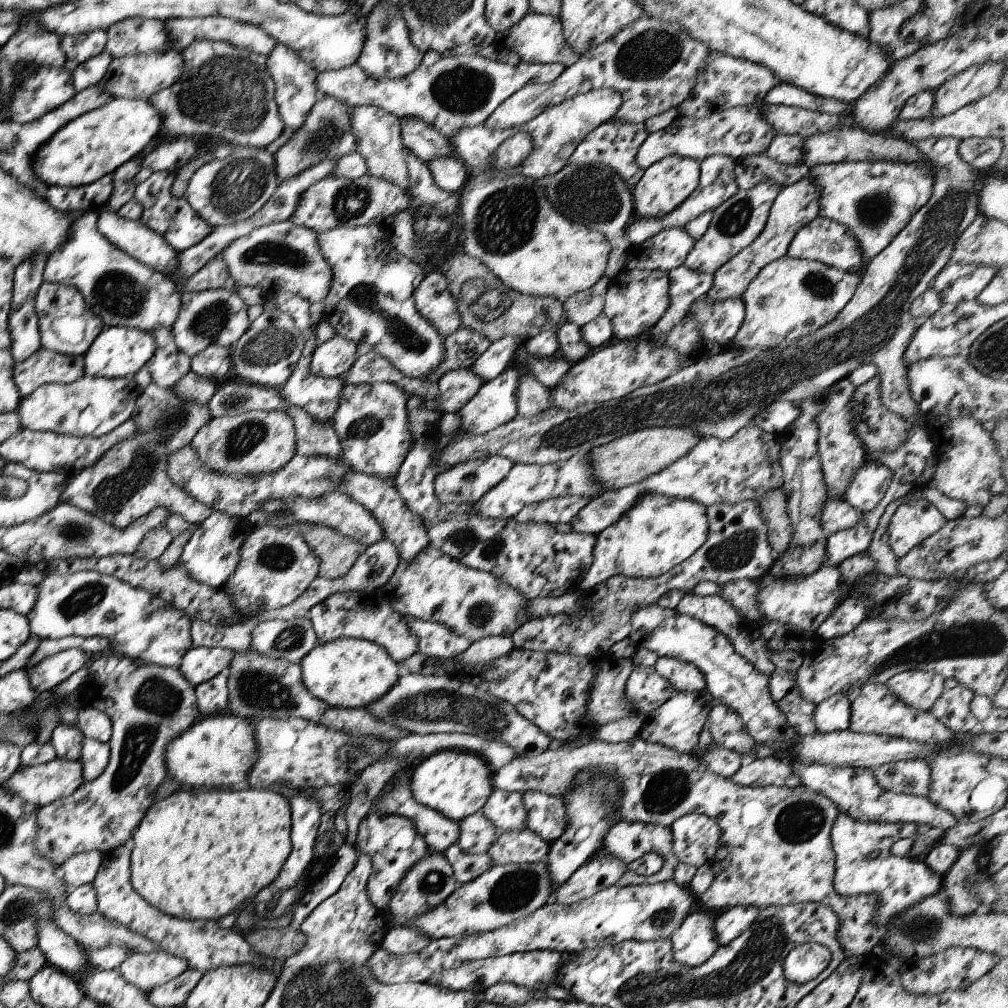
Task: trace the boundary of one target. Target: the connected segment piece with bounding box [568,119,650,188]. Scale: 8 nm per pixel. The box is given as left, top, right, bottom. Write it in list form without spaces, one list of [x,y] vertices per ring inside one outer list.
[[[610,119],[597,126],[576,147],[568,163],[579,165],[595,163],[614,169],[626,181],[630,188],[642,178],[643,170],[635,163],[637,151],[650,133],[646,130],[645,123],[620,122],[618,119]]]

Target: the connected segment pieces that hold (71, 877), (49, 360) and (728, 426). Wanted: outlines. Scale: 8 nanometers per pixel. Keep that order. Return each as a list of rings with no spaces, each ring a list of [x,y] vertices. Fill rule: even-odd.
[[[93,850],[71,856],[64,866],[64,883],[67,888],[75,889],[79,886],[92,883],[100,865],[102,864],[101,851]]]
[[[44,348],[14,365],[14,380],[22,399],[43,384],[70,384],[85,375],[84,355],[73,357]]]
[[[954,137],[927,138],[914,141],[919,152],[932,162],[934,166],[935,184],[931,199],[911,218],[900,234],[877,254],[862,270],[854,296],[850,302],[836,315],[832,322],[812,334],[803,336],[797,341],[781,342],[771,349],[751,348],[737,352],[722,352],[712,356],[698,356],[695,361],[685,364],[678,372],[650,386],[641,386],[630,394],[619,399],[612,399],[602,404],[584,403],[574,410],[565,411],[550,408],[550,412],[535,420],[516,414],[510,422],[504,423],[483,435],[469,435],[461,432],[461,420],[458,414],[444,413],[441,415],[438,435],[448,435],[448,446],[439,452],[436,468],[445,468],[470,460],[484,458],[487,455],[500,455],[509,458],[514,464],[547,465],[568,460],[574,455],[590,454],[593,449],[608,444],[625,434],[648,427],[693,428],[701,438],[716,437],[728,440],[741,428],[752,422],[755,415],[776,401],[792,401],[798,404],[802,399],[818,398],[835,382],[846,378],[854,369],[865,363],[877,366],[881,376],[881,399],[884,406],[901,416],[910,426],[916,424],[923,416],[917,402],[912,398],[907,366],[903,359],[904,351],[911,341],[919,322],[910,314],[912,302],[916,300],[934,280],[934,277],[951,260],[956,239],[968,228],[980,212],[978,192],[982,188],[980,174],[974,172],[971,166],[959,155],[959,141]]]

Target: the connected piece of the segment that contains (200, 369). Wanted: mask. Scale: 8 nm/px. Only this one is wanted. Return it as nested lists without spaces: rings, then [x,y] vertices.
[[[209,344],[191,360],[191,370],[203,377],[216,379],[221,384],[230,370],[229,347]]]

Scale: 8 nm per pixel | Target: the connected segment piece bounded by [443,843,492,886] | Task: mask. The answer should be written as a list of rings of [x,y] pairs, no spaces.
[[[458,843],[449,846],[443,855],[452,867],[458,886],[472,882],[484,871],[488,871],[492,862],[489,853],[471,855],[464,852]]]

